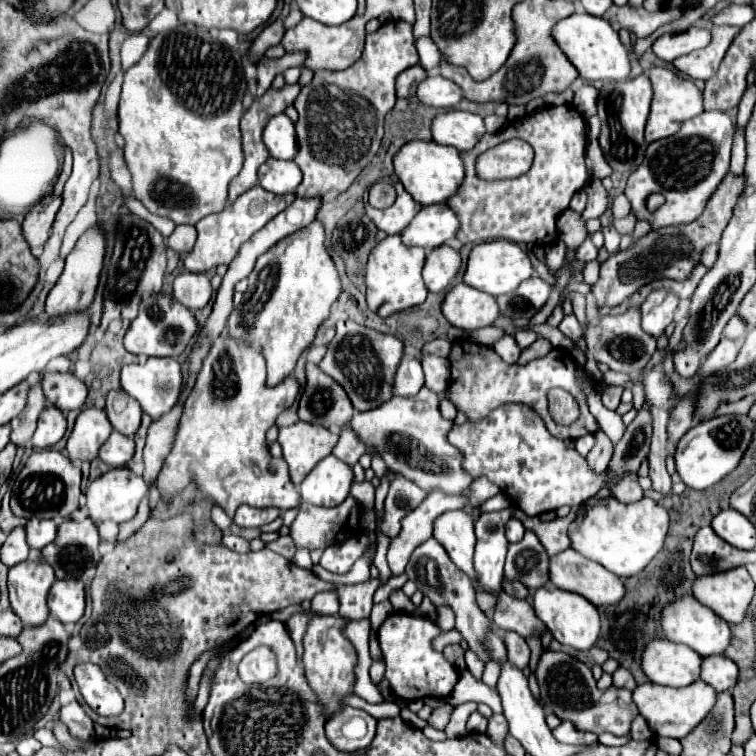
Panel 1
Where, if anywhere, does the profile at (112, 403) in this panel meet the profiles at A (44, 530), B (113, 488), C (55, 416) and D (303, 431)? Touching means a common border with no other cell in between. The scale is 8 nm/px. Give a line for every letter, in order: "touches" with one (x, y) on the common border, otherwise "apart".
A: apart
B: apart
C: apart
D: apart

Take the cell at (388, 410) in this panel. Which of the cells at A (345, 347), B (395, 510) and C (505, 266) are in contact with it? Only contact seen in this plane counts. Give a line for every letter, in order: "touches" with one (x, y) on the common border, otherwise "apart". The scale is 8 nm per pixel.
A: touches (374, 407)
B: touches (411, 479)
C: apart

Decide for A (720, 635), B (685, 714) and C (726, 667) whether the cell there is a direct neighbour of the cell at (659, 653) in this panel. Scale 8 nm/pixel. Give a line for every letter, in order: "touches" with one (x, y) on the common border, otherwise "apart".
A: touches (685, 645)
B: touches (672, 686)
C: touches (700, 667)

